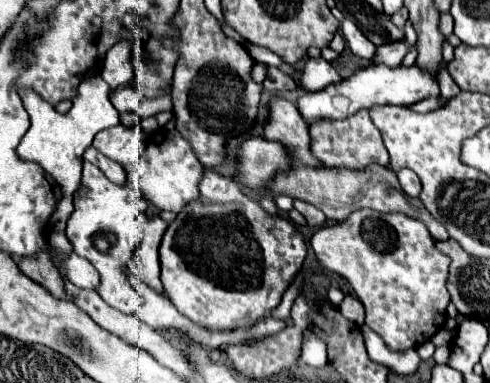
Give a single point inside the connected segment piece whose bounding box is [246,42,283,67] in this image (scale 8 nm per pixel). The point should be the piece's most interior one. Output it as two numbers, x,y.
261,55

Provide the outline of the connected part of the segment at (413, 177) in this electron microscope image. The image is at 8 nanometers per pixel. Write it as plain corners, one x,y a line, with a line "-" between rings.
407,168
399,170
397,178
399,178
399,184
401,184
401,188
403,188
403,192
407,196
419,196
421,182
419,182
419,178
417,178
417,174
413,170
407,170

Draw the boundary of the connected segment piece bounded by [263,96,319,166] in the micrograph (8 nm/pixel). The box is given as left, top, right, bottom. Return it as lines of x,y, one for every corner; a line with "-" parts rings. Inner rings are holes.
271,96
267,100
267,118
263,128
265,138
285,144
291,150
293,158
301,160
307,166
319,166
319,162
309,152
309,128
305,126
305,120
301,118
293,102

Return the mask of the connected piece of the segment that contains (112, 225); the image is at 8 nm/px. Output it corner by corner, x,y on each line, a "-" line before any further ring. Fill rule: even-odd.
89,162
83,164
81,182
87,186
87,192
83,198
73,200
75,210
67,222
67,238
73,246
73,252
77,256
87,258
101,274
101,286
97,286
97,294
103,298
103,302
123,314
137,314
143,300
137,294
137,290
131,286
123,268
133,258
143,224
147,222
147,216
145,216
147,200
141,194
141,190
137,190
131,184
125,184
125,186
111,184
101,174
101,170
97,166
91,166
-
103,234
111,234
115,238
115,244
107,252
99,250
97,246
97,238

